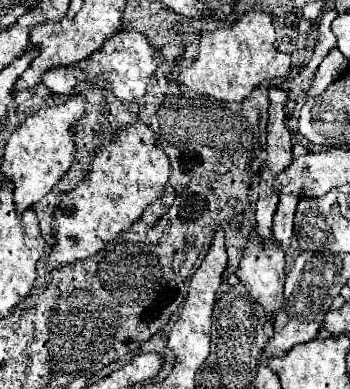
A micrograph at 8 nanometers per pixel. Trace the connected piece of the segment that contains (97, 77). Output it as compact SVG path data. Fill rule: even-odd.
M121 31L107 41L107 47L103 47L99 55L91 55L91 59L85 59L75 67L55 67L55 71L47 71L47 75L43 75L43 83L59 95L71 95L73 89L85 81L97 89L111 89L115 95L141 95L141 91L147 93L147 85L161 63L163 53L149 43L147 35L139 31Z

